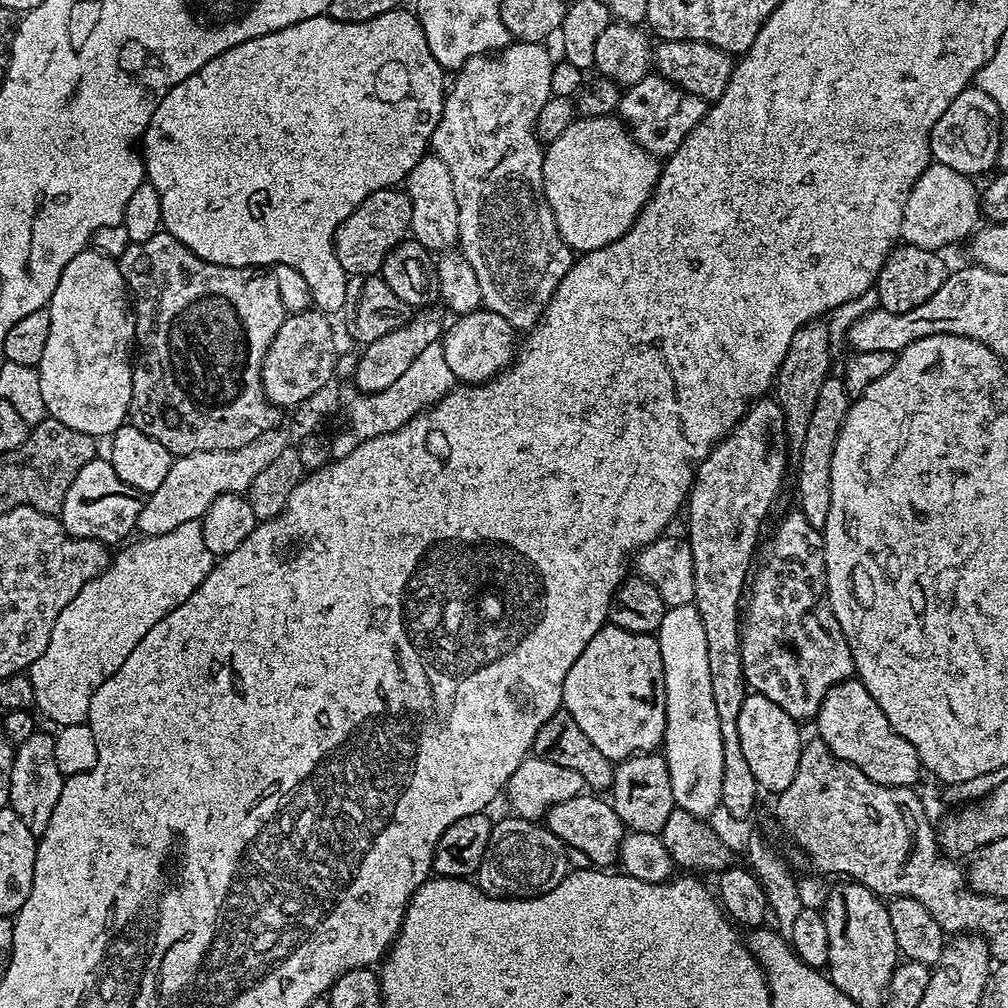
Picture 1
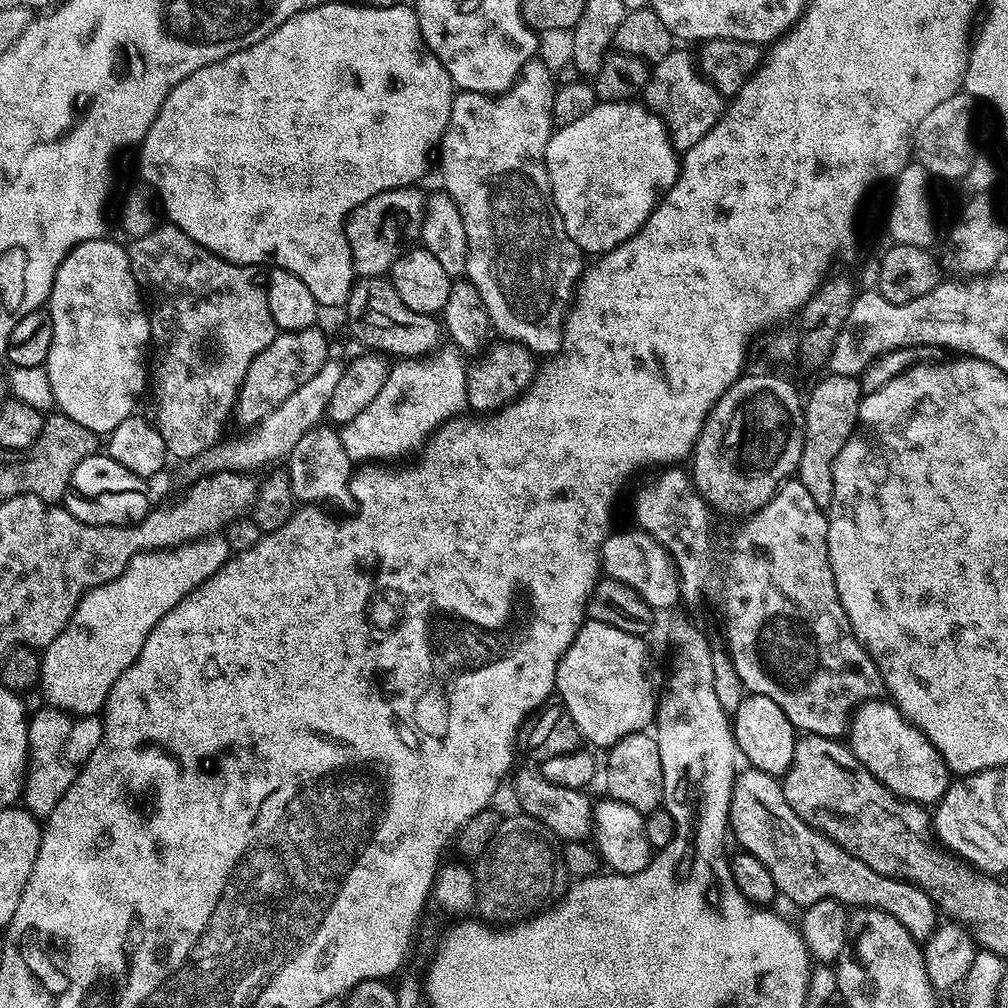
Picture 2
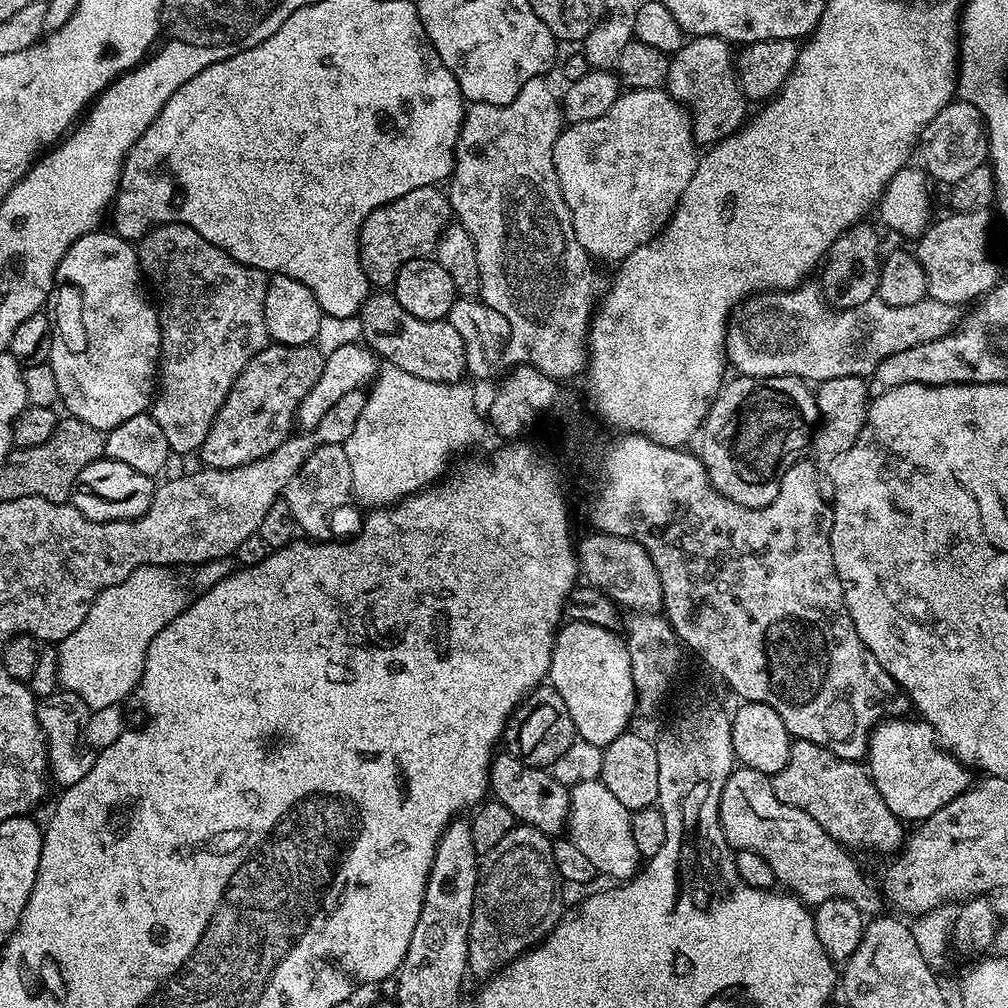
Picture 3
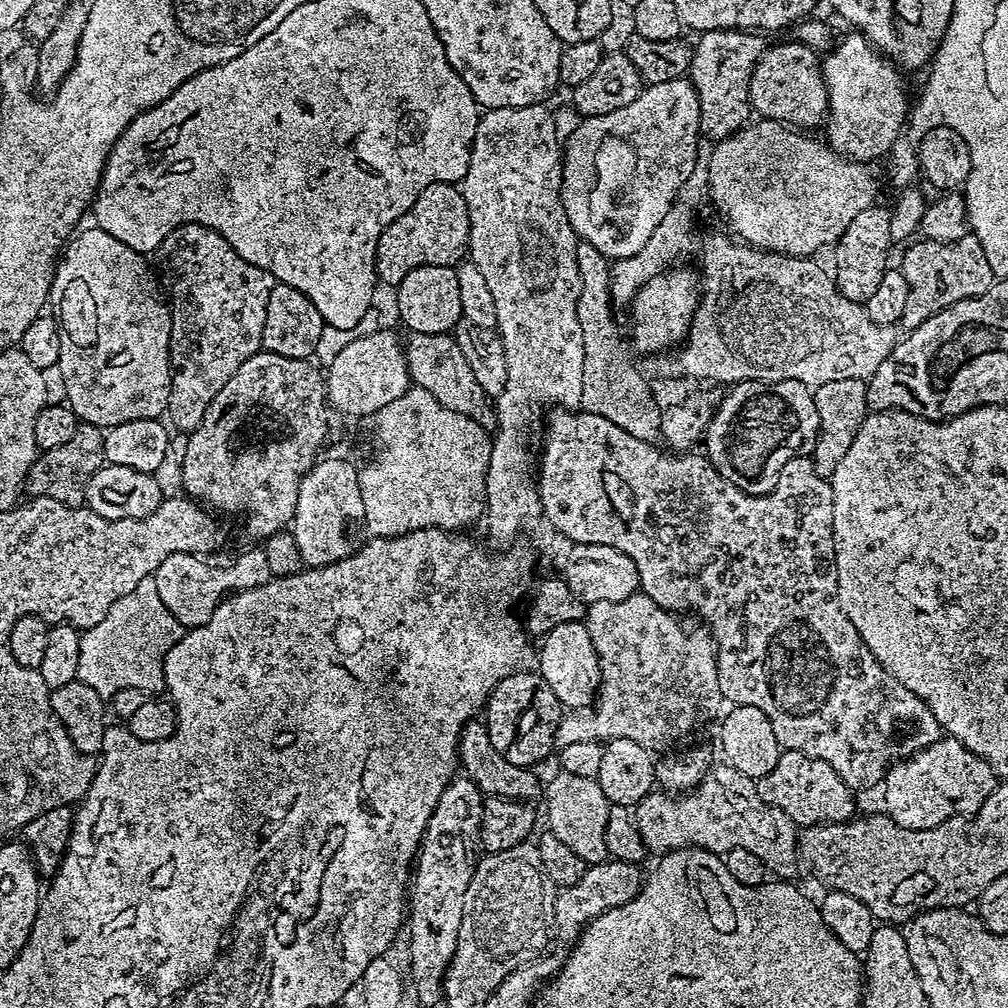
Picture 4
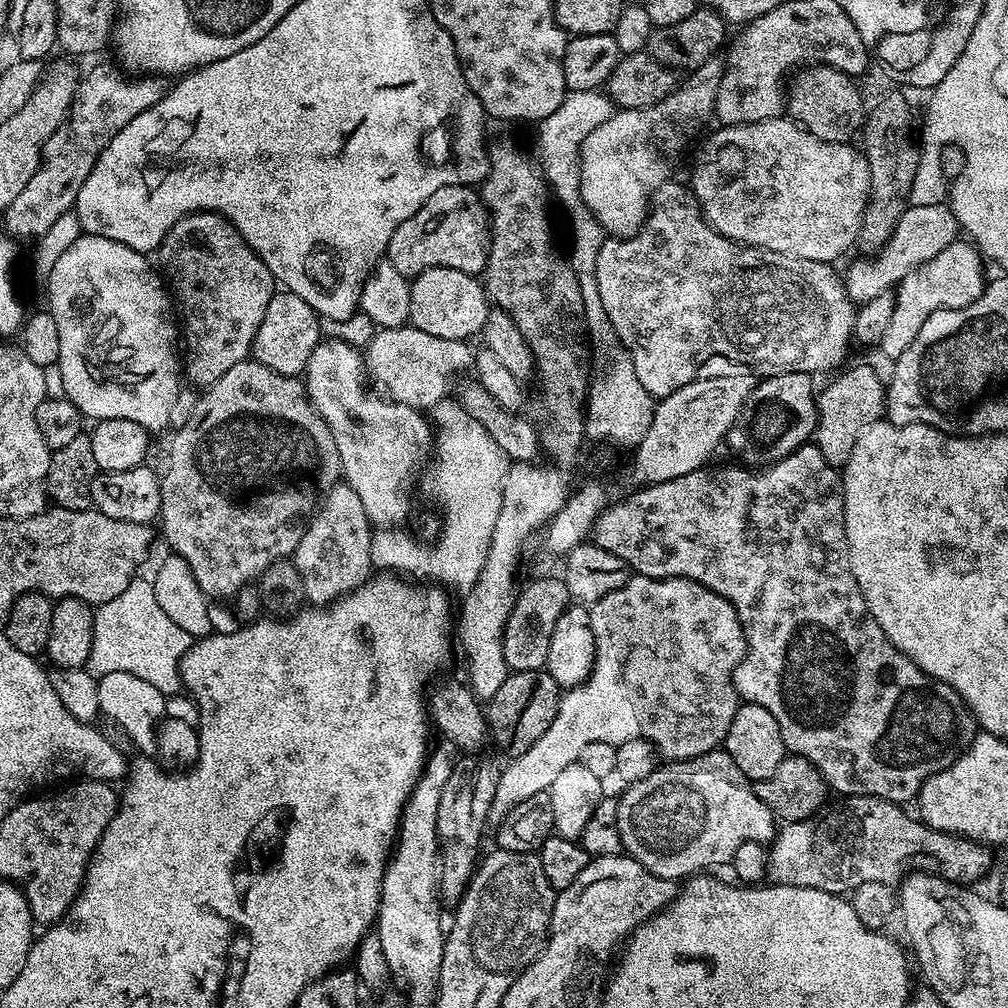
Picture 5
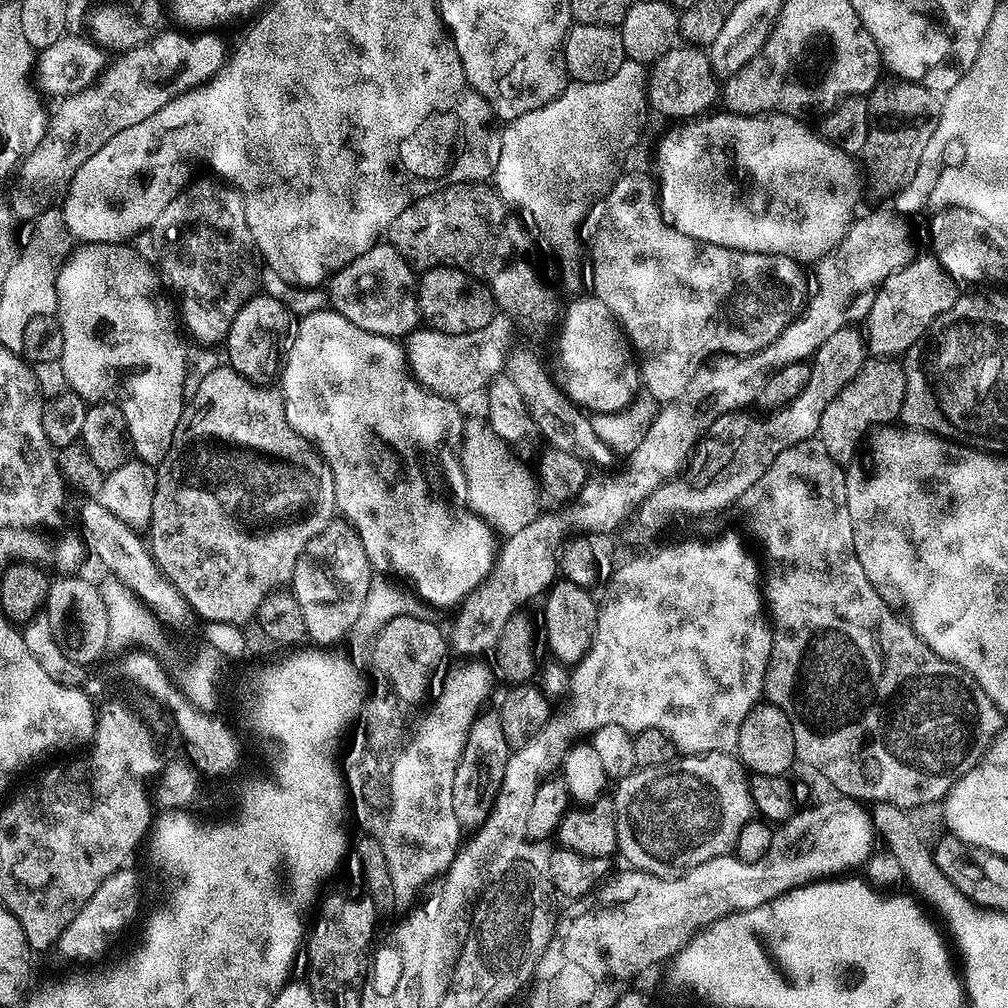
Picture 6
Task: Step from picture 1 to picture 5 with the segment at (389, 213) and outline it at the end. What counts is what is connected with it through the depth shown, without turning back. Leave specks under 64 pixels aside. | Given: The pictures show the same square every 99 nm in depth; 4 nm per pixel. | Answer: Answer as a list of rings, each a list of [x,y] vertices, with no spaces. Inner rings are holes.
[[[451,184],[442,186],[442,190],[434,190],[434,194],[430,194],[430,198],[426,198],[426,202],[421,205],[419,210],[410,218],[406,218],[398,226],[398,230],[394,230],[388,243],[386,260],[387,263],[394,266],[394,270],[398,270],[398,274],[409,278],[414,278],[419,272],[425,272],[431,268],[453,268],[479,277],[488,264],[489,243],[490,213],[485,208],[477,189],[466,184]]]

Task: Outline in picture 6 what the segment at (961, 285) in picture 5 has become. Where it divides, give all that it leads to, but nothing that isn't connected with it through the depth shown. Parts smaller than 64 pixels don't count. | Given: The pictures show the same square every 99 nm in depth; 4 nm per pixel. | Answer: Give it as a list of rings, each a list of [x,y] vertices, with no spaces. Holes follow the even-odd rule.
[[[927,254],[922,260],[921,258],[917,259],[900,272],[892,274],[878,288],[873,308],[866,319],[866,326],[868,326],[868,330],[866,329],[867,351],[876,358],[903,357],[909,348],[921,343],[922,337],[937,321],[949,315],[947,312],[956,304],[956,288],[958,288],[957,281],[953,280],[950,273],[943,268],[932,254]]]

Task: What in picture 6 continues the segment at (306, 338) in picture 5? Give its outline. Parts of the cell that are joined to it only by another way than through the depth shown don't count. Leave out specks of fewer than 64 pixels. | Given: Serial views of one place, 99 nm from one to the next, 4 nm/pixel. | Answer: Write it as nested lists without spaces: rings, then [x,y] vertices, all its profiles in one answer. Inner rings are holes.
[[[267,294],[254,296],[241,308],[236,320],[232,323],[232,329],[226,341],[227,363],[235,372],[242,374],[252,383],[271,385],[272,379],[275,376],[277,379],[278,373],[281,371],[282,357],[285,355],[286,345],[290,340],[288,331],[291,328],[293,331],[294,314],[279,298]]]

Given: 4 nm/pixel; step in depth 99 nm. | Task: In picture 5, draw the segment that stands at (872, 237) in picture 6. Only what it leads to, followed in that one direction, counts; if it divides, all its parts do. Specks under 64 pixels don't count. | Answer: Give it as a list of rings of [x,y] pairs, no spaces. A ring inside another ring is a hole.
[[[937,200],[928,206],[909,205],[899,216],[893,234],[880,251],[870,257],[861,256],[849,266],[847,272],[845,270],[844,281],[849,300],[861,304],[876,298],[878,294],[891,291],[906,274],[934,258],[939,251],[952,244],[959,234],[956,215],[947,203]]]

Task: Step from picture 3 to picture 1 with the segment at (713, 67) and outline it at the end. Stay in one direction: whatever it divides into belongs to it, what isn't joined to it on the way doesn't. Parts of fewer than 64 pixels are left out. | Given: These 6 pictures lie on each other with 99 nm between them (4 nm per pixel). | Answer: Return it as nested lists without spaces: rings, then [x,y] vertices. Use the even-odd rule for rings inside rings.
[[[649,74],[623,89],[618,115],[628,125],[633,137],[651,156],[667,158],[682,146],[686,134],[702,122],[708,112],[709,101],[698,94],[690,94],[659,74]]]

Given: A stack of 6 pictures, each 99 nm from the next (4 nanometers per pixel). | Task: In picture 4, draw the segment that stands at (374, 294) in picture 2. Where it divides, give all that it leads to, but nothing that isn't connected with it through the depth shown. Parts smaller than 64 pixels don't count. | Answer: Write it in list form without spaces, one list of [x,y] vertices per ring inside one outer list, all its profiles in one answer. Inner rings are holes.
[[[411,333],[406,340],[406,355],[408,357],[408,374],[415,387],[426,390],[442,402],[448,410],[458,414],[466,414],[478,426],[489,430],[495,429],[496,409],[490,403],[490,397],[478,386],[474,379],[474,370],[470,370],[470,362],[466,362],[466,354],[462,354],[462,346],[452,334],[418,334]]]

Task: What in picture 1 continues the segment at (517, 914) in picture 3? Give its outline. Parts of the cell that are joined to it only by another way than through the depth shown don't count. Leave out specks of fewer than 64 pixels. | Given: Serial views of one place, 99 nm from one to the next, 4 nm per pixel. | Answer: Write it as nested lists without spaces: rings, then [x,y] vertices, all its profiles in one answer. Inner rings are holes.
[[[508,814],[505,820],[497,819],[493,823],[490,842],[486,846],[486,854],[482,854],[474,883],[491,896],[544,896],[569,874],[565,847],[543,823]]]

